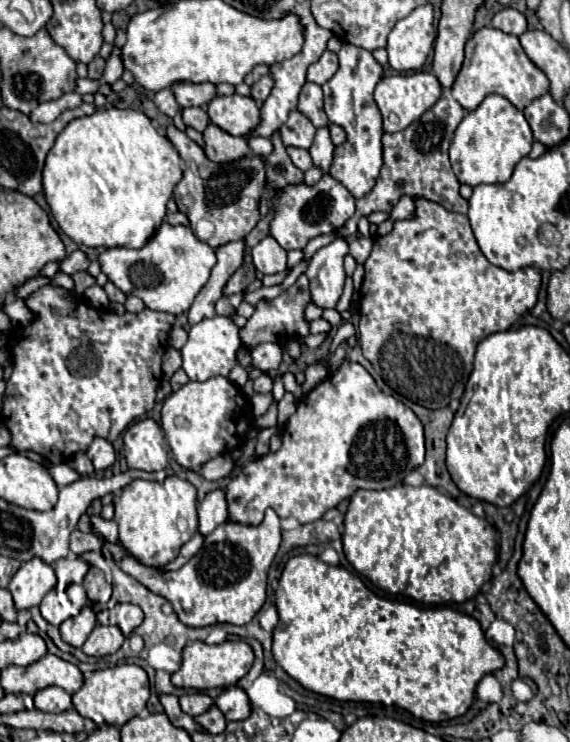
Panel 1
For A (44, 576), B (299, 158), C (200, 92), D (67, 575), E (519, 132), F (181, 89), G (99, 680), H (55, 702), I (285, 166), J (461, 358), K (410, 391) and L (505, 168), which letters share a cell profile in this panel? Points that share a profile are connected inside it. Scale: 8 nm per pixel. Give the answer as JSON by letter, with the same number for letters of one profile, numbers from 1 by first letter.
{"A":1,"B":2,"C":3,"D":4,"E":5,"F":3,"G":6,"H":7,"I":8,"J":9,"K":9,"L":5}

